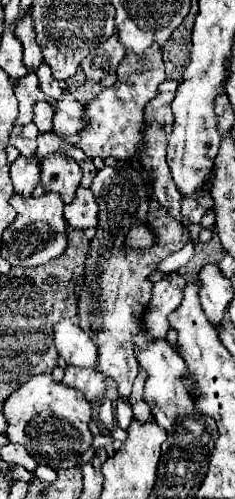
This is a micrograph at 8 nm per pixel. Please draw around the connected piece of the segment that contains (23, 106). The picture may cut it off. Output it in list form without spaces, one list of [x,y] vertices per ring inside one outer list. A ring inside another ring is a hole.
[[[28,74],[24,78],[26,82],[26,88],[16,88],[16,98],[18,98],[18,104],[20,104],[20,116],[16,120],[16,124],[24,126],[24,124],[30,124],[32,118],[34,118],[34,102],[38,100],[46,100],[50,102],[53,110],[56,110],[56,100],[46,96],[42,90],[40,90],[40,84],[38,84],[38,78],[36,74]]]

